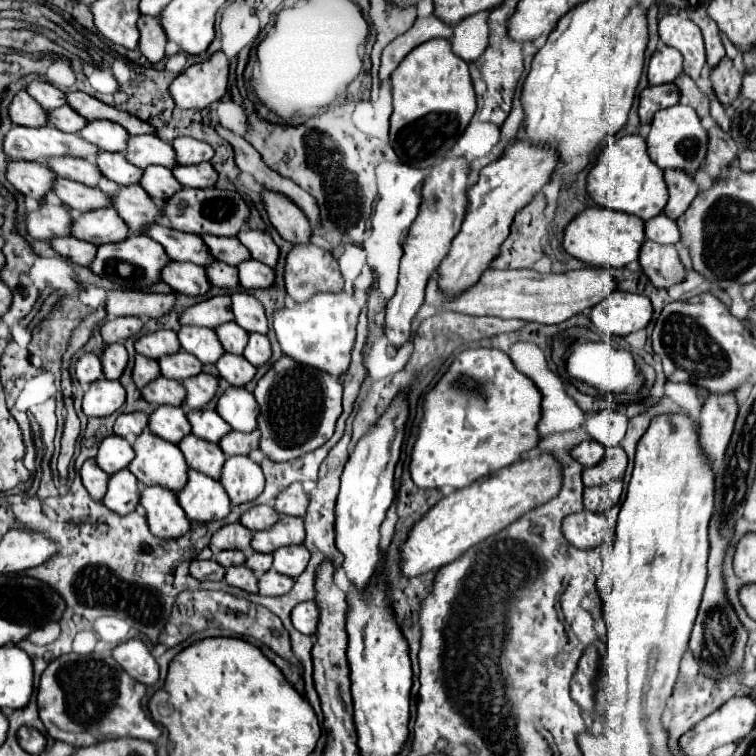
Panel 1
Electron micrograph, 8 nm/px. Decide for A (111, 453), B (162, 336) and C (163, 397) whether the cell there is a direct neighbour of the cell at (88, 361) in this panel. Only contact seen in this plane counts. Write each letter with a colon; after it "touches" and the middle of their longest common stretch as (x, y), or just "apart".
A: apart
B: apart
C: apart

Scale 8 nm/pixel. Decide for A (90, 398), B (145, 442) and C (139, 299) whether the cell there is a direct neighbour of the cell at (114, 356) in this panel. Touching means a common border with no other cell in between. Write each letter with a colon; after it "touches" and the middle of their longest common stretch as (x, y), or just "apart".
A: touches (111, 379)
B: apart
C: apart

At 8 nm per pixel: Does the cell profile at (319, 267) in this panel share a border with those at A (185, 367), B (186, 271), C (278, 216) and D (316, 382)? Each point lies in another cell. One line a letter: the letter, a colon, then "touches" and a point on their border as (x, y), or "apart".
A: apart
B: apart
C: touches (303, 244)
D: apart

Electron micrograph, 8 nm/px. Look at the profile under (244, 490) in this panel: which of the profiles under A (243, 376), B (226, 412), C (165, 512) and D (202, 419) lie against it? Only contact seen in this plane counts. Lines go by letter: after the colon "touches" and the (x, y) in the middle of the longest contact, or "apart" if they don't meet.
A: apart
B: apart
C: apart
D: apart

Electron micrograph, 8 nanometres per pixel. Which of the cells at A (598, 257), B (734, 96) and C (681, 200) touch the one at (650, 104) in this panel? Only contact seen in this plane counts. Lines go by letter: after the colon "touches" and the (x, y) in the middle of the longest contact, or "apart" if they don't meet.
A: apart
B: apart
C: apart

